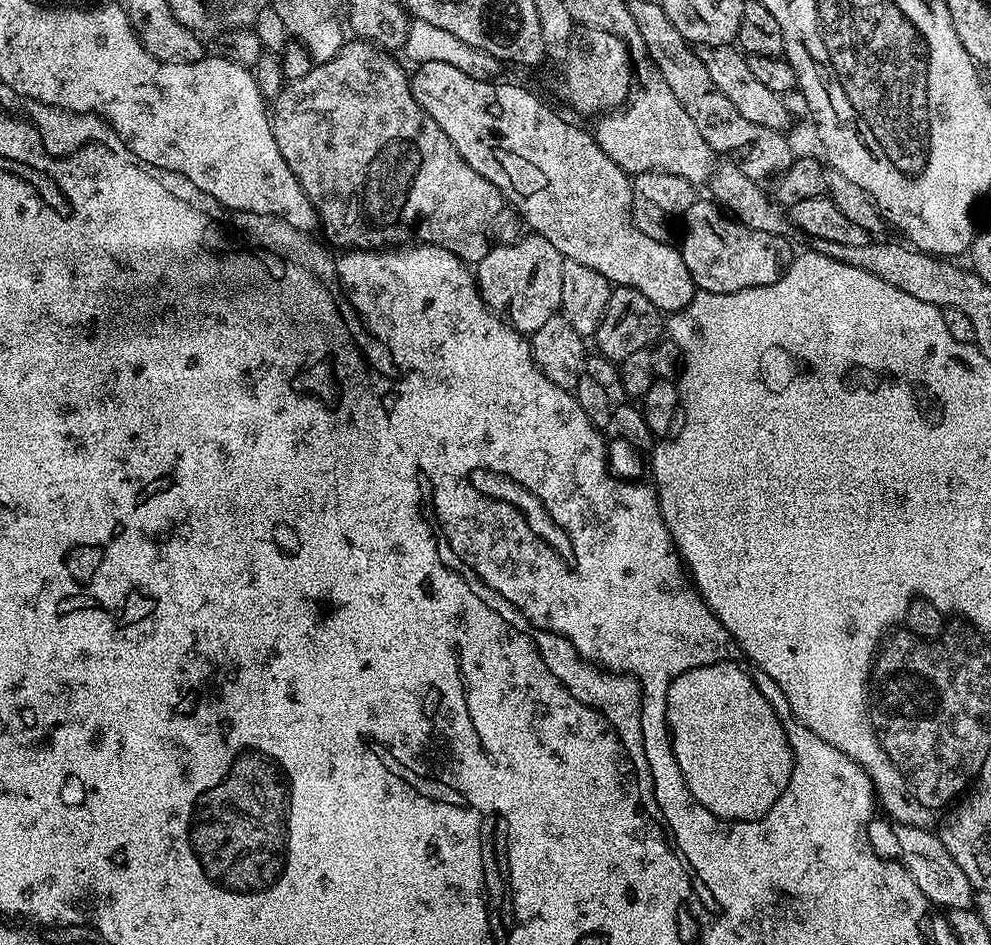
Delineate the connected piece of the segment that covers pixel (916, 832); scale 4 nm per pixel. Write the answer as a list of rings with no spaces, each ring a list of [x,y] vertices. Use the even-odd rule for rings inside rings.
[[[896,824],[894,830],[896,830],[897,852],[895,855],[910,874],[910,878],[918,882],[918,890],[926,894],[929,904],[940,910],[973,907],[974,889],[970,878],[966,878],[962,866],[958,866],[954,858],[950,858],[950,850],[946,850],[946,846],[935,831],[905,824]]]

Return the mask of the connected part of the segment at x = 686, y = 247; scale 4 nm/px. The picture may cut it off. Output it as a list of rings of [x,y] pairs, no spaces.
[[[697,198],[684,215],[684,241],[678,247],[697,289],[714,294],[730,294],[754,286],[770,286],[784,275],[794,259],[792,240],[786,236],[750,230],[711,199]]]

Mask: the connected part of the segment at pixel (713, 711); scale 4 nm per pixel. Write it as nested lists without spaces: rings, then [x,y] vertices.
[[[734,660],[716,661],[683,671],[667,690],[667,722],[672,753],[692,797],[720,820],[761,820],[785,792],[795,768],[788,734],[753,678]]]

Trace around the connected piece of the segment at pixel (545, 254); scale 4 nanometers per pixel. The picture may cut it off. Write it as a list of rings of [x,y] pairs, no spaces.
[[[530,232],[513,246],[493,245],[475,265],[476,286],[485,306],[521,334],[542,330],[543,324],[560,312],[562,266],[565,259],[550,242]]]

